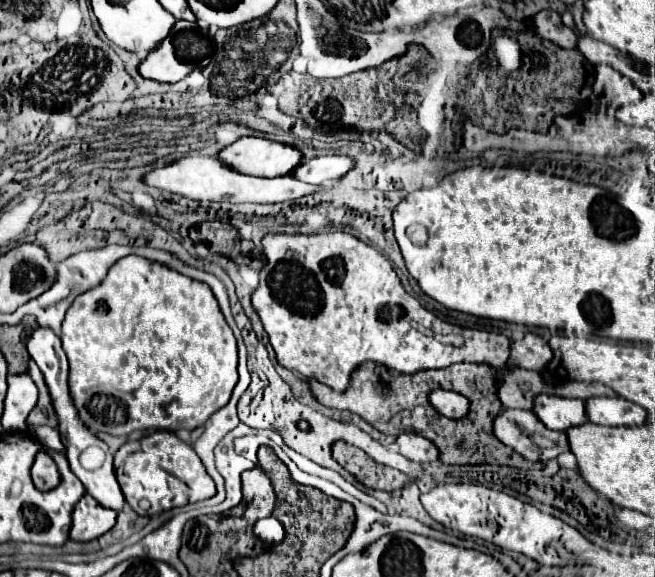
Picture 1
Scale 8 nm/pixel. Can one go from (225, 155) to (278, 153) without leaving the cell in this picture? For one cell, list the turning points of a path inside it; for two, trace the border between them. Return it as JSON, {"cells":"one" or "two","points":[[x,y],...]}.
{"cells":"one","points":[[270,163]]}

